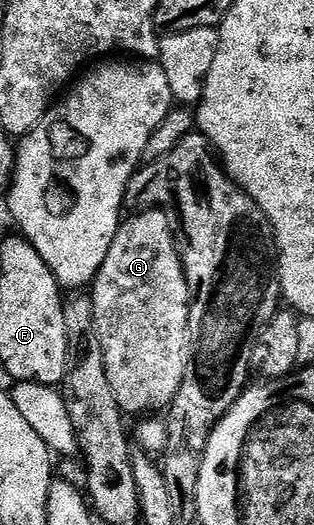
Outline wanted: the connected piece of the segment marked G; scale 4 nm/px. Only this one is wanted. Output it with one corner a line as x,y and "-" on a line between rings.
162,208
145,209
131,215
131,218
128,216
120,224
113,247
109,247
109,255
105,255
105,263
101,263
101,271
89,289
101,355
105,355
105,375
109,375
113,399
117,399
120,409
127,415
159,415
170,410
185,379
189,360
187,328
193,287
187,282
181,249
175,246
171,221
163,213
166,212

